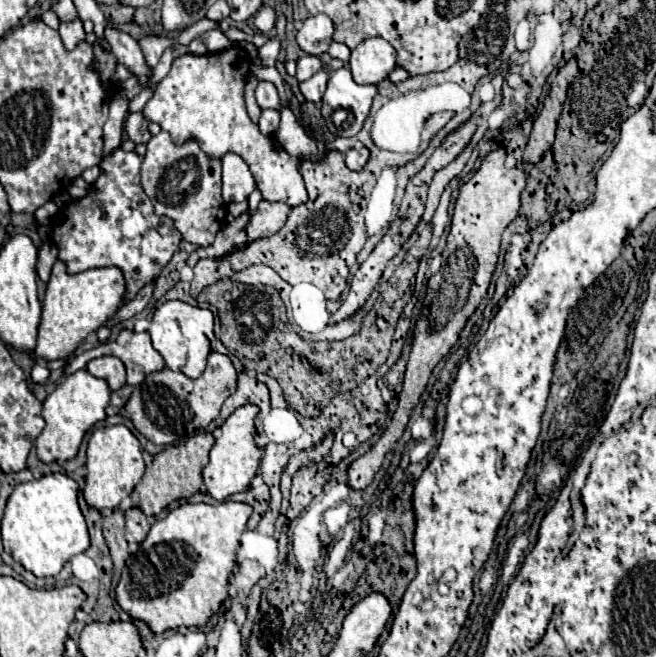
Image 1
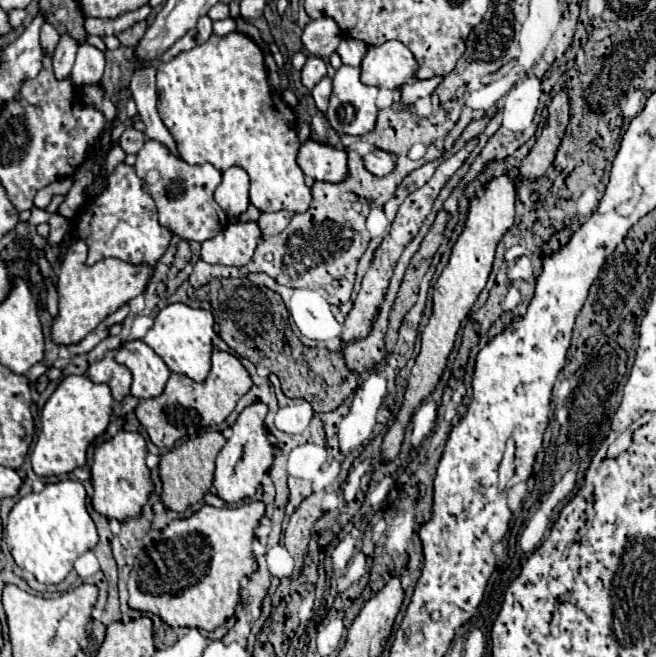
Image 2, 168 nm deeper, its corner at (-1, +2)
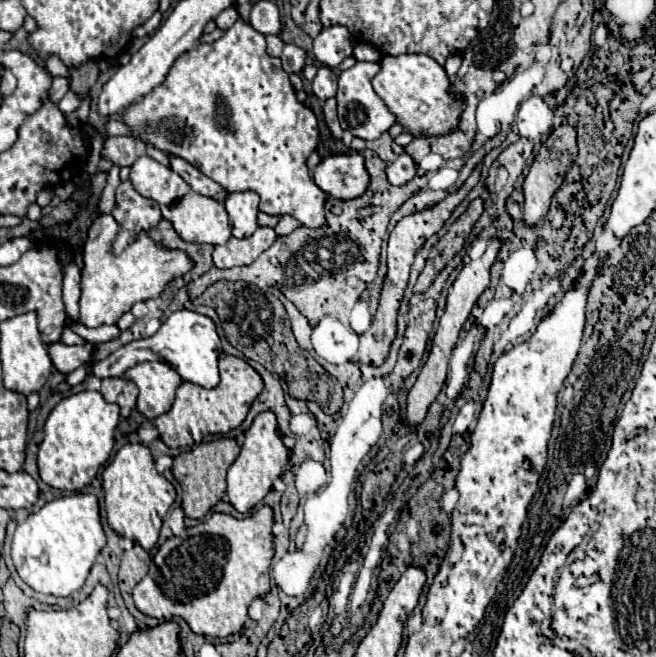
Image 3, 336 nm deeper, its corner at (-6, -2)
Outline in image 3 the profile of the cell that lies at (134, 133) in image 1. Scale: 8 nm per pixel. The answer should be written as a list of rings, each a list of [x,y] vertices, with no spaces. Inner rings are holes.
[[[114,136],[104,142],[102,154],[110,158],[118,166],[132,166],[138,158],[136,150],[136,140],[130,136]]]

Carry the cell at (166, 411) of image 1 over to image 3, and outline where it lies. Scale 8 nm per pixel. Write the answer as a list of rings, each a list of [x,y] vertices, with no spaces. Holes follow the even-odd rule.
[[[220,356],[220,384],[212,390],[206,390],[192,382],[182,382],[176,390],[174,404],[168,412],[154,420],[154,426],[160,432],[160,440],[168,448],[184,448],[198,444],[200,438],[208,434],[226,434],[242,424],[254,398],[262,392],[260,374],[242,358]]]

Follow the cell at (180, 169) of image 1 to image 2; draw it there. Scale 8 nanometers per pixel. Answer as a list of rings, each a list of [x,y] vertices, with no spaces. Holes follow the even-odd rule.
[[[147,140],[145,146],[137,152],[137,162],[133,168],[135,168],[135,174],[143,180],[149,170],[159,172],[159,180],[155,184],[143,184],[143,190],[149,192],[151,198],[155,200],[161,226],[169,228],[179,238],[205,242],[209,238],[215,238],[229,224],[225,212],[213,200],[213,194],[221,184],[221,172],[211,164],[191,166],[181,158],[169,154],[167,148],[161,146],[159,142]]]

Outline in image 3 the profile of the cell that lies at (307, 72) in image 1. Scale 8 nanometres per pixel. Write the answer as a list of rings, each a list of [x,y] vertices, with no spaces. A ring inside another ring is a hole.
[[[320,66],[316,78],[312,80],[312,88],[314,88],[314,94],[318,96],[318,100],[324,102],[326,98],[336,94],[336,74],[328,66]]]

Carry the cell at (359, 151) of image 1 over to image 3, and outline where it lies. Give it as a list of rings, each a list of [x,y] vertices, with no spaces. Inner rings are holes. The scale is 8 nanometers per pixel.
[[[402,152],[392,164],[386,166],[384,172],[386,172],[386,178],[388,178],[390,184],[402,186],[402,184],[406,184],[408,180],[414,178],[414,174],[416,174],[416,164],[414,164],[414,160],[412,160],[406,152]]]

